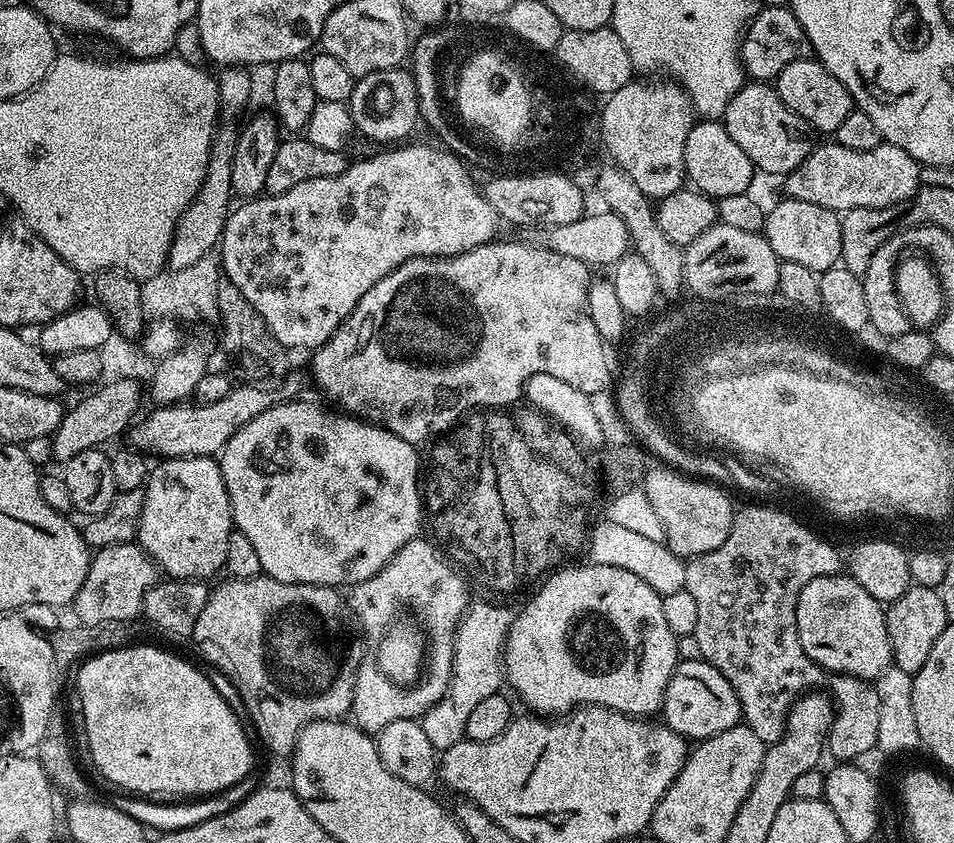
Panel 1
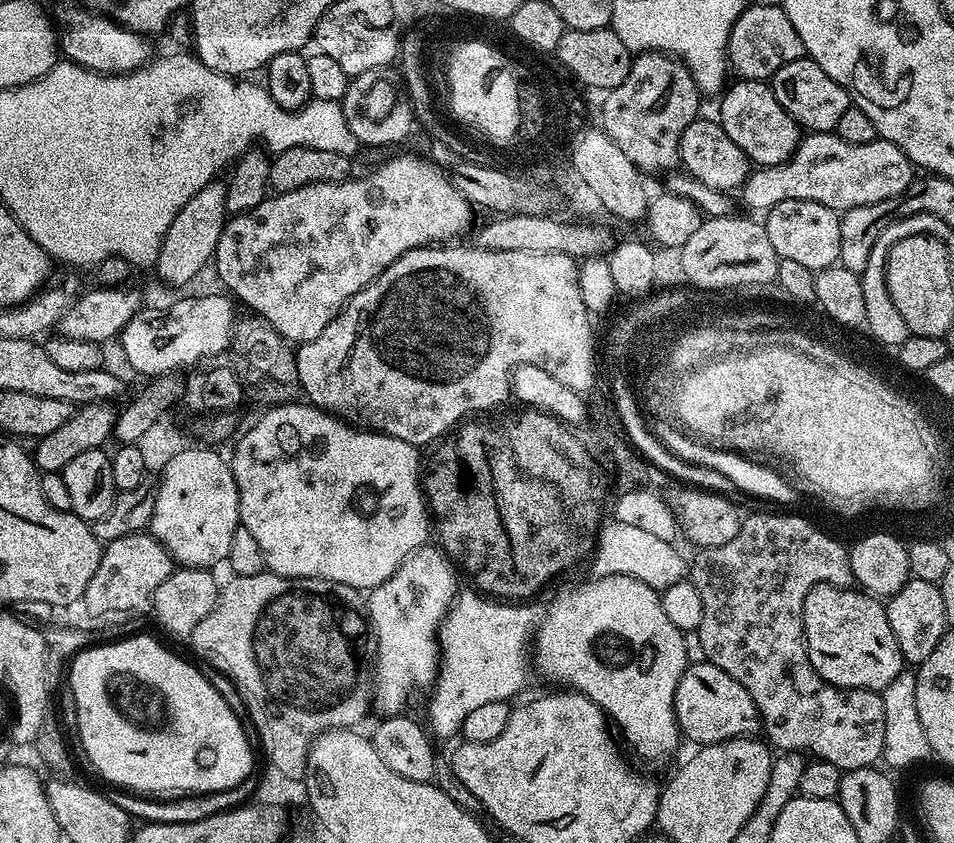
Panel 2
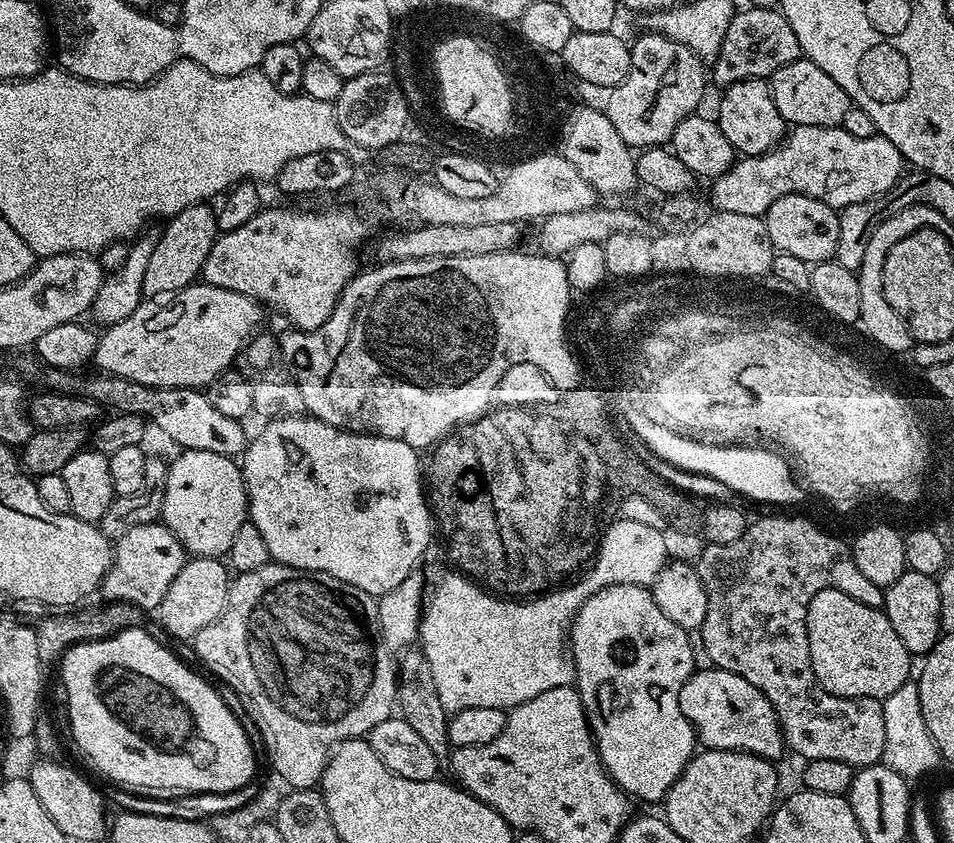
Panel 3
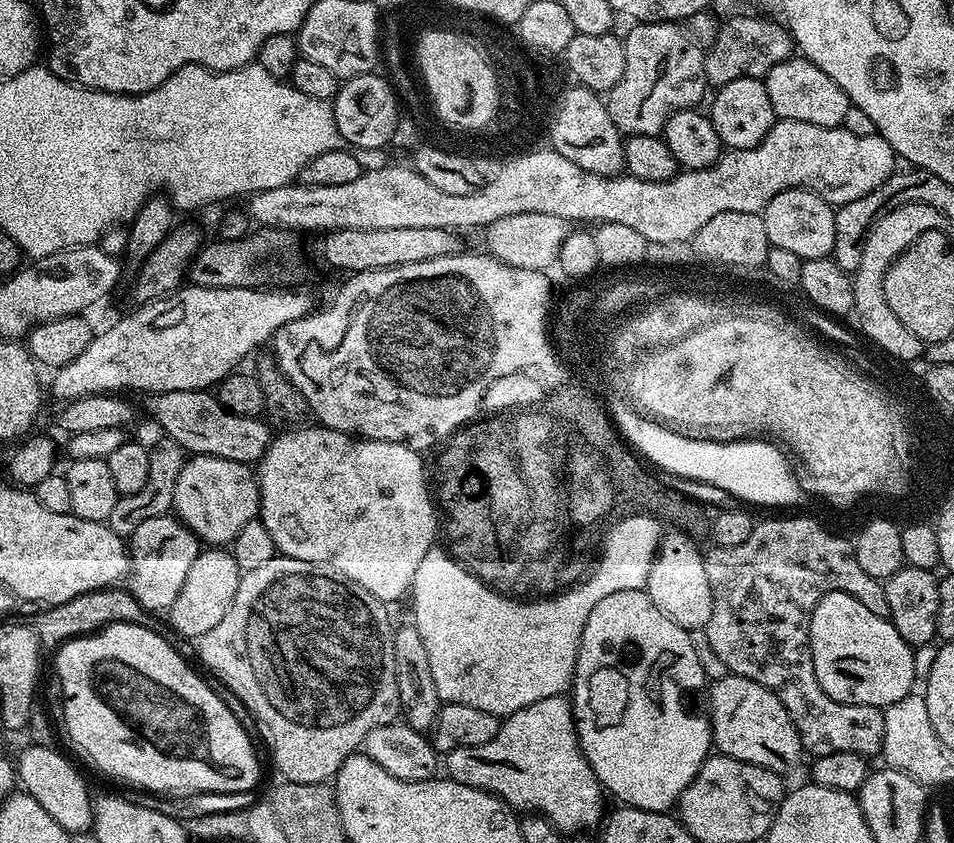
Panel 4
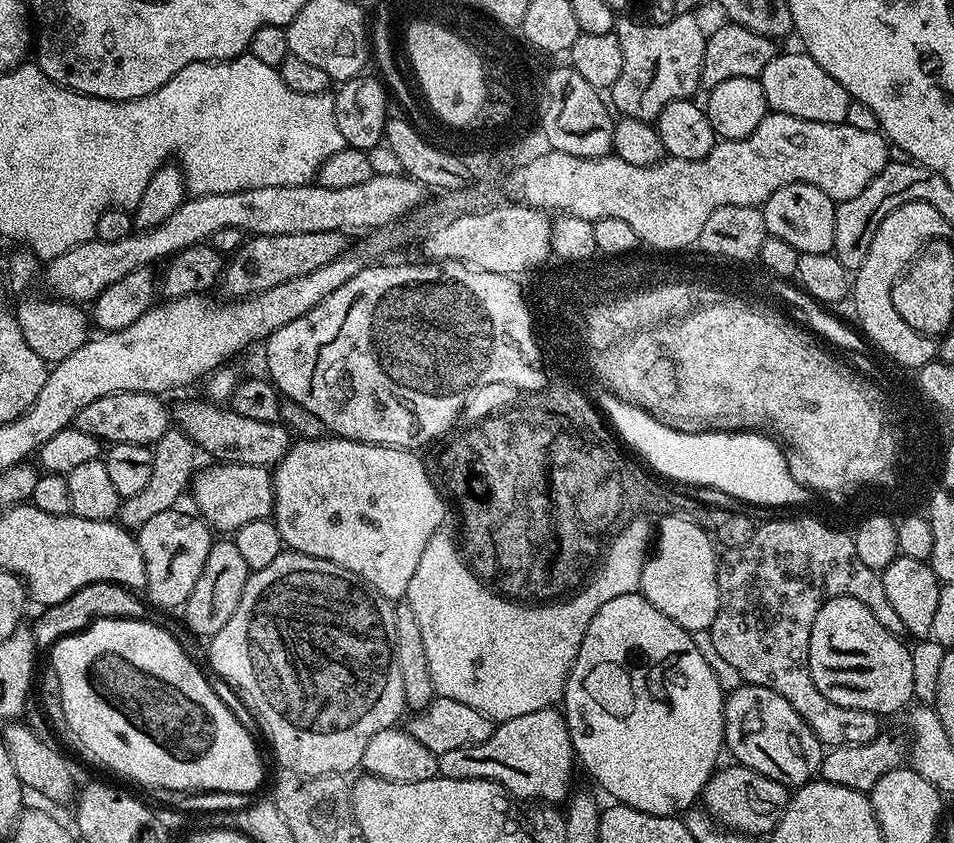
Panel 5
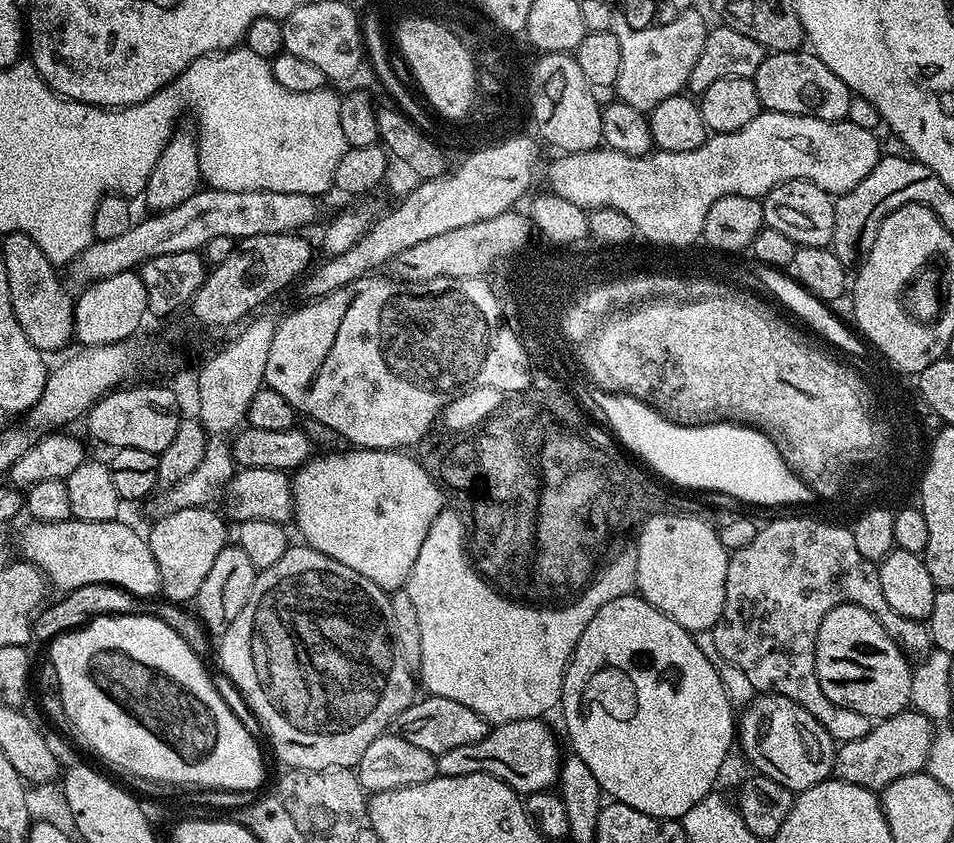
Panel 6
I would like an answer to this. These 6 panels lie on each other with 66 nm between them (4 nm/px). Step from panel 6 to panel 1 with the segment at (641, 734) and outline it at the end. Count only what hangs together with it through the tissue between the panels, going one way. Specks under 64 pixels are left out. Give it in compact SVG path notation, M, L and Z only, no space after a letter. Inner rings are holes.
M588 563L577 566L576 572L564 572L536 596L536 604L528 607L528 612L522 610L520 620L516 619L516 628L512 628L512 638L504 642L504 671L507 687L512 687L526 703L533 713L544 718L560 718L565 714L590 704L601 704L604 708L613 708L615 712L623 712L626 716L637 718L652 718L663 709L666 686L674 674L678 657L676 655L676 635L666 626L666 617L662 614L662 597L644 581L643 576L630 570L622 570L618 566L602 566Z

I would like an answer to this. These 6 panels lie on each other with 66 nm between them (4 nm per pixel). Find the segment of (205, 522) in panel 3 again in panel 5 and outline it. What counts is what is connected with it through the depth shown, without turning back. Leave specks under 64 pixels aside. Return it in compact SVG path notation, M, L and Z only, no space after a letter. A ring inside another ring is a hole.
M216 462L208 468L197 471L190 485L190 497L196 503L195 511L208 524L208 527L220 534L235 534L246 522L266 520L272 516L272 503L276 495L272 489L272 472L268 468L246 466L245 464L229 464Z

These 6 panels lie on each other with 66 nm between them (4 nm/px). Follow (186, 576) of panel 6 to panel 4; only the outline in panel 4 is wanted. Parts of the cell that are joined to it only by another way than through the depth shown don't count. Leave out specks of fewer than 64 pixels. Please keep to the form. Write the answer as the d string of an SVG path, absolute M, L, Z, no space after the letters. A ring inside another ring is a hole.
M172 514L150 518L132 532L130 575L126 580L126 588L141 604L144 612L164 614L174 606L174 598L178 598L178 590L182 590L186 574L190 566L194 566L194 558L198 558L201 550L201 541Z

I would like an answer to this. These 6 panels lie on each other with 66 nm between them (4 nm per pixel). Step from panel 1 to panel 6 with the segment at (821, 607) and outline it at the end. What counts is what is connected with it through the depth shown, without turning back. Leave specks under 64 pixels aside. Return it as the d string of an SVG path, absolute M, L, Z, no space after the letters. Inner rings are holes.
M839 604L822 618L816 639L816 677L822 686L822 694L840 708L849 708L858 714L879 722L888 716L905 711L911 698L913 669L903 648L892 639L891 634L881 626L880 620L857 604Z

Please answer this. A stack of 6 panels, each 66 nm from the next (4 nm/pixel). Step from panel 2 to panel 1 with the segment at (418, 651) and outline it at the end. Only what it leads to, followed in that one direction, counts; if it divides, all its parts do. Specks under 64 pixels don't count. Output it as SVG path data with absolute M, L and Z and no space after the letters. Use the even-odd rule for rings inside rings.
M417 538L406 542L374 578L351 585L350 612L357 616L372 632L383 633L395 621L403 608L412 607L418 619L424 623L426 655L423 669L411 686L396 684L377 668L375 663L361 663L356 674L356 689L352 699L351 719L357 728L369 734L381 732L390 722L420 720L431 708L438 706L450 686L454 666L454 642L456 627L468 611L464 588L456 579L445 553L431 539Z

